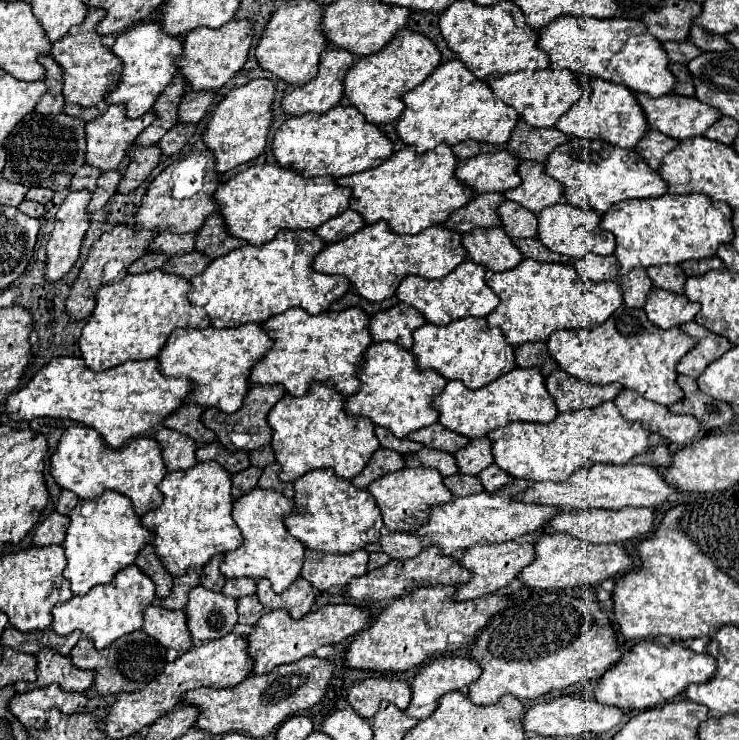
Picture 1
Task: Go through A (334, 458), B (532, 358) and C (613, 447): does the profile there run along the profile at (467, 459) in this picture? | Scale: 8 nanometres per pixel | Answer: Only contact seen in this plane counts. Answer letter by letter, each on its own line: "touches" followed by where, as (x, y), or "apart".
A: apart
B: apart
C: touches (490, 449)

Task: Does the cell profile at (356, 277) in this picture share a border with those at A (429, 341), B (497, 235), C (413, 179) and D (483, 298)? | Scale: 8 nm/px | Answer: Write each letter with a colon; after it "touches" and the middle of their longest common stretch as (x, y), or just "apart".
A: apart
B: touches (462, 246)
C: touches (401, 234)
D: touches (427, 278)

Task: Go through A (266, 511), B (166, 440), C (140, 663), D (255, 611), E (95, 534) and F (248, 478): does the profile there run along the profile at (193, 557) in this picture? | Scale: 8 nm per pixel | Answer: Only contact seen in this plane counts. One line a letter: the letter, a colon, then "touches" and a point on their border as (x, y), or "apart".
A: touches (237, 527)
B: touches (184, 469)
C: apart
D: apart
E: touches (147, 529)
F: touches (230, 487)

